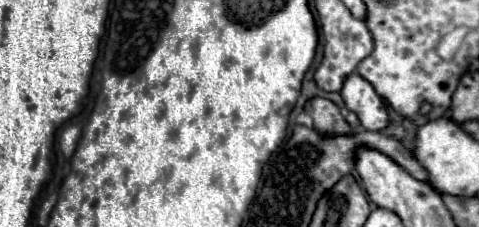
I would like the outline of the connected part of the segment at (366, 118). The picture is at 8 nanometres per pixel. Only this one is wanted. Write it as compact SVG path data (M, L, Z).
M352 73L346 79L346 85L340 93L346 107L358 115L362 127L366 127L368 131L382 131L390 125L390 115L382 97L358 73Z

